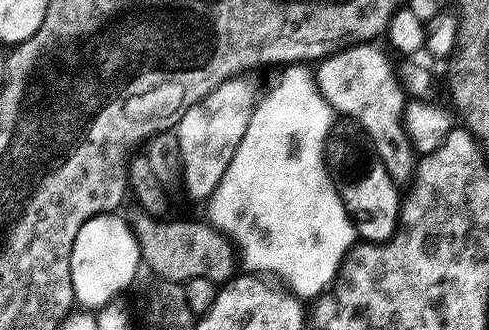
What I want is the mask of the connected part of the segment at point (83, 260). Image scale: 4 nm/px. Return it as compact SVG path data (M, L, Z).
M116 212L100 213L97 217L87 219L83 227L79 227L79 235L75 235L75 243L71 247L71 275L75 282L75 295L82 307L89 311L104 308L116 302L117 297L137 277L137 268L142 268L141 252L137 246L137 237L133 233L130 222L117 217Z

